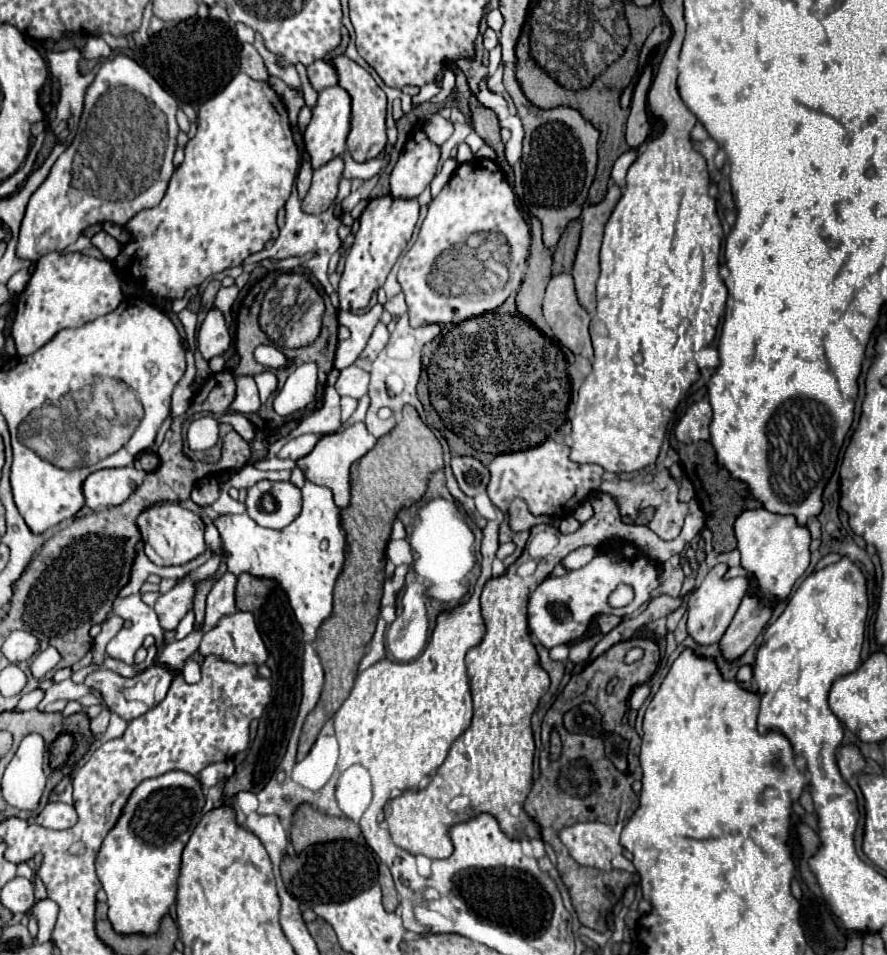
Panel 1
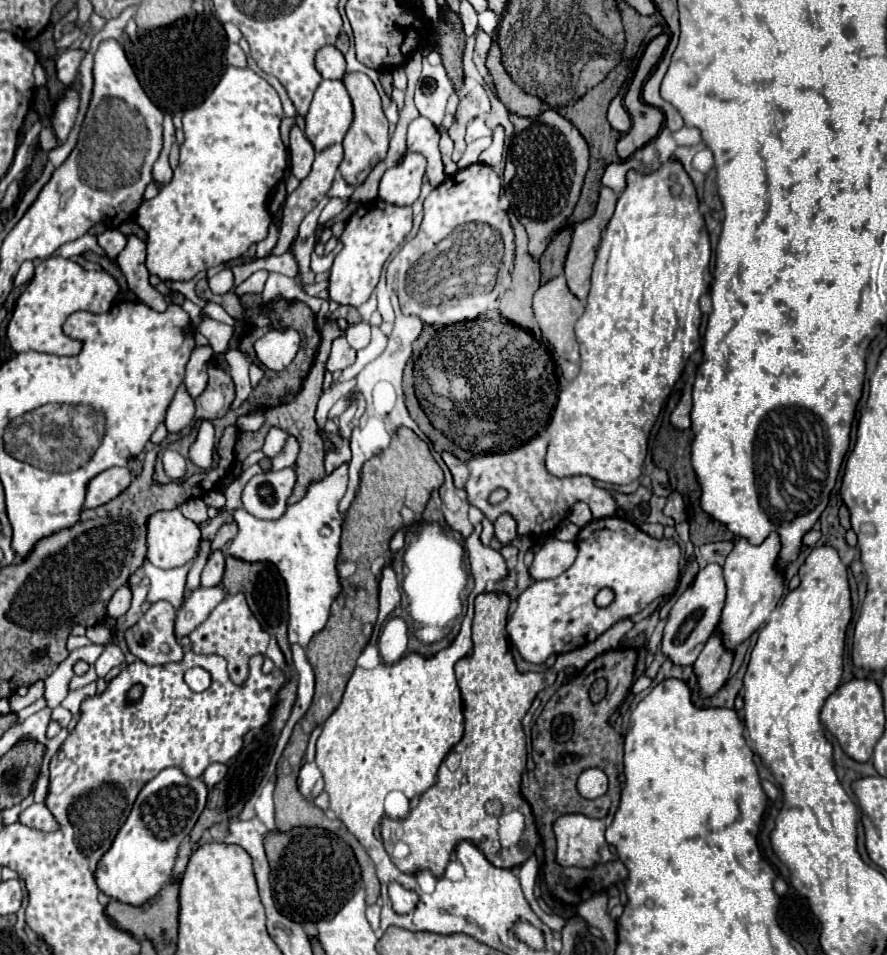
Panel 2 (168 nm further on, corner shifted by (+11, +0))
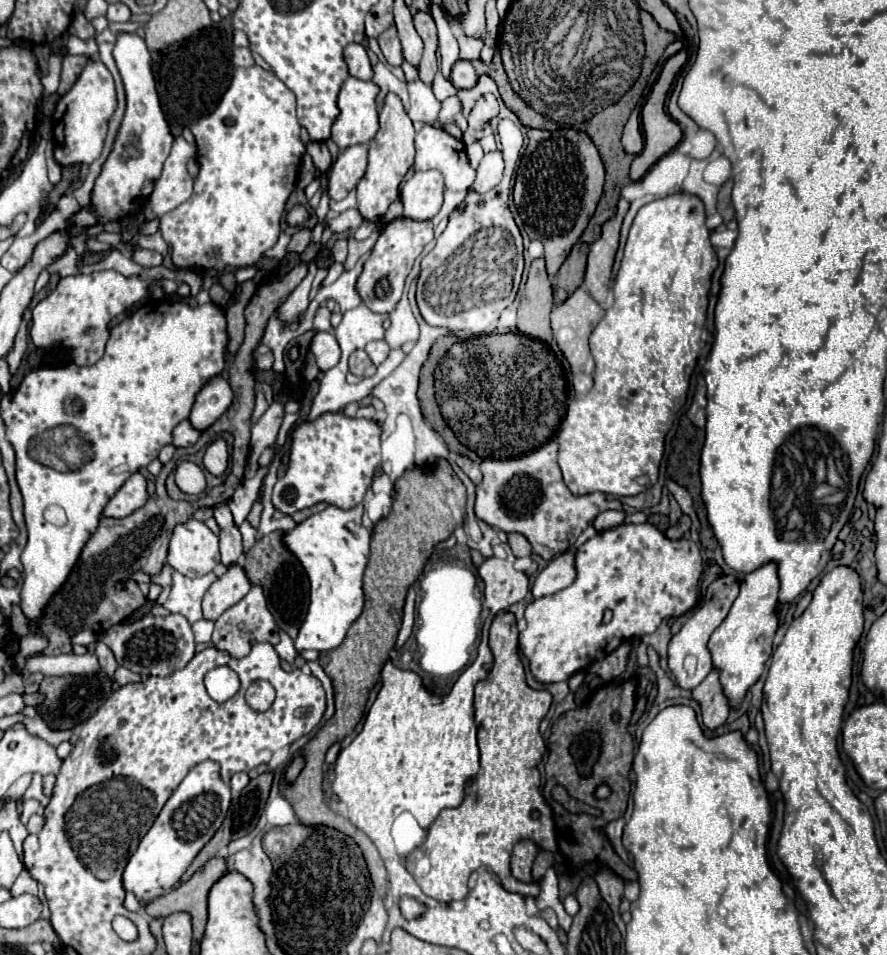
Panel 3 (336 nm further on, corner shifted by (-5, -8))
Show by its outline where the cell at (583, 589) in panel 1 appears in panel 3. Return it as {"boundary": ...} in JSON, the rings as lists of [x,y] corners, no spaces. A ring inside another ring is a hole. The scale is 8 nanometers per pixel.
{"boundary":[[[624,523],[600,531],[576,549],[574,567],[578,569],[578,577],[570,587],[550,597],[536,599],[526,607],[524,617],[528,627],[520,633],[520,649],[528,657],[530,671],[538,683],[566,681],[590,663],[610,655],[624,641],[654,633],[662,619],[680,617],[690,611],[698,601],[698,583],[704,569],[700,549],[694,541],[672,541],[650,523]]]}

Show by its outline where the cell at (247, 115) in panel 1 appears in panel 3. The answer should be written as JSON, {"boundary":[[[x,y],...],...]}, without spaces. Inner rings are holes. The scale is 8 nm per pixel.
{"boundary":[[[258,65],[236,67],[232,85],[220,99],[220,105],[208,117],[199,119],[192,127],[192,133],[196,137],[200,165],[200,173],[194,179],[194,193],[188,201],[160,219],[162,237],[172,249],[172,261],[180,269],[212,267],[218,271],[254,265],[280,235],[280,217],[296,187],[300,161],[306,151],[300,141],[296,97],[272,71]]]}

